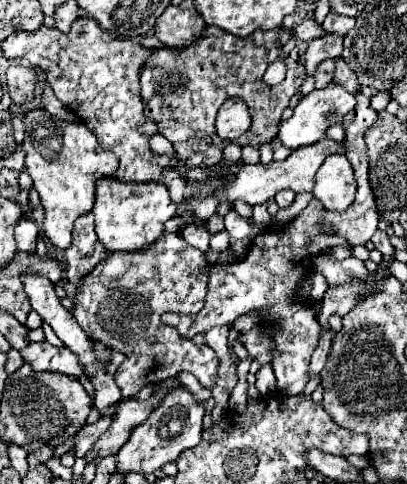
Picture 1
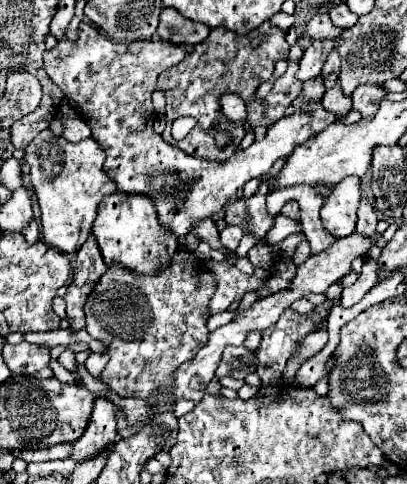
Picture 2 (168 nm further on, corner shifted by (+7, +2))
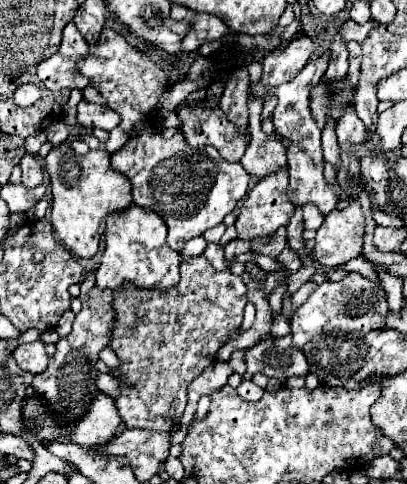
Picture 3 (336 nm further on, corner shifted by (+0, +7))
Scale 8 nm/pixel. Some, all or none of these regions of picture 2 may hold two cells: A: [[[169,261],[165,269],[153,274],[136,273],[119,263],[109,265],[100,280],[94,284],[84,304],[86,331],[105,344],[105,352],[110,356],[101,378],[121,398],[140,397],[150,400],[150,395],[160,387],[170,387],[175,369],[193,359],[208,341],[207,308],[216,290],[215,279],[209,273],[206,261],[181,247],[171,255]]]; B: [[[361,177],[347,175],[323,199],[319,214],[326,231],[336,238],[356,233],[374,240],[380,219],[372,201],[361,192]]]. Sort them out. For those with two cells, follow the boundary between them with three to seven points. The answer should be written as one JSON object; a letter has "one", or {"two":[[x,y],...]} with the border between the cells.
{"A":"one","B":{"two":[[362,193],[356,209],[355,232]]}}

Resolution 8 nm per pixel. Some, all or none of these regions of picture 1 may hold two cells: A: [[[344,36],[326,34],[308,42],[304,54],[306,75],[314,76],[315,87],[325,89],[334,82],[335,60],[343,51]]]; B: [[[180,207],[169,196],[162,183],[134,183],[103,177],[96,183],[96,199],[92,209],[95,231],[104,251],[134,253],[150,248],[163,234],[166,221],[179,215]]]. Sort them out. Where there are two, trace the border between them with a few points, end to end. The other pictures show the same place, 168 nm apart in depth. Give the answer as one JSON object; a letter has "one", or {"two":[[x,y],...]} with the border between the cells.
{"A":{"two":[[334,60],[328,58],[322,62],[317,67],[314,76]]},"B":"one"}

